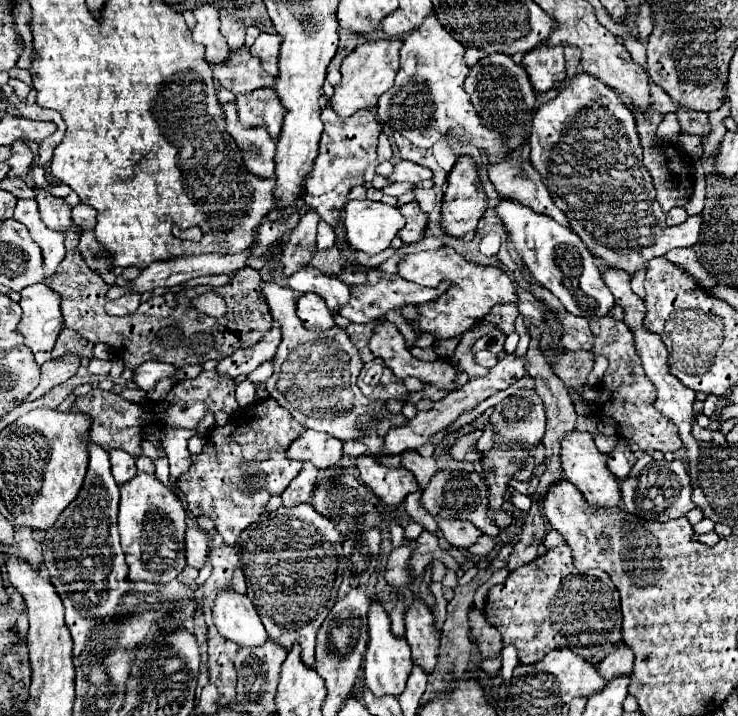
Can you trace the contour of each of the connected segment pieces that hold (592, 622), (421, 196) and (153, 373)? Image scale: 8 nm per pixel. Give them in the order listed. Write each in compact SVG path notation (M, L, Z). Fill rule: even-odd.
M567 544L513 570L503 584L489 590L485 618L501 632L503 646L513 644L521 664L537 664L555 648L571 648L591 664L599 664L615 646L623 644L619 592L609 574L591 570L579 574L571 562Z
M413 188L413 194L415 194L415 200L419 202L421 210L423 212L431 212L435 208L435 192L433 190L423 190L423 188Z
M145 362L145 364L141 364L141 368L135 370L133 382L135 382L141 390L149 392L161 378L171 378L171 380L175 380L173 376L175 376L175 368L173 368L173 366L169 366L169 364L165 364L165 362Z

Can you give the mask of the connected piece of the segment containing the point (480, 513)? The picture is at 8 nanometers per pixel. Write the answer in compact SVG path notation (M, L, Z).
M439 470L437 476L433 476L429 488L423 490L421 494L421 506L433 516L433 518L459 518L459 520L469 520L475 524L483 534L495 538L499 536L499 528L489 520L487 508L489 508L489 490L481 482L477 472L471 474L451 474Z

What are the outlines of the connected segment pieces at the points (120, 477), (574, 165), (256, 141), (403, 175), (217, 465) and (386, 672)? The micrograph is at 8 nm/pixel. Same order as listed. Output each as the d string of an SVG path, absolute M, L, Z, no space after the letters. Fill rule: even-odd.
M115 450L115 452L109 452L111 456L111 468L113 468L113 478L115 482L121 486L125 482L129 482L135 474L137 474L137 468L135 468L135 460L133 456L129 456L125 450Z
M577 74L573 80L557 84L559 96L543 104L531 122L531 164L541 174L543 184L551 192L557 208L569 218L569 228L583 240L589 252L603 260L607 268L617 268L633 276L637 270L647 268L647 262L655 256L665 256L673 248L693 246L699 238L701 218L691 216L679 226L667 226L661 222L661 206L655 200L655 188L647 168L643 166L643 150L635 130L635 120L621 100L621 96L605 86L601 80Z
M219 88L217 90L217 100L223 106L225 114L227 114L227 132L237 140L245 166L249 168L249 172L267 178L273 176L275 172L275 142L271 140L271 136L265 132L265 128L241 128L241 122L237 120L237 106L235 106L235 96L233 92Z
M399 162L393 166L393 172L387 176L389 182L411 182L411 184L419 184L421 180L427 180L431 178L433 172L429 168L423 168L415 162Z
M273 398L231 414L225 426L209 432L203 452L191 458L191 468L177 480L177 488L185 494L191 514L211 518L225 544L233 546L237 536L263 514L269 498L281 494L301 472L303 464L289 460L287 448L303 430L305 426Z
M373 602L373 608L369 610L369 646L367 646L367 654L365 654L365 682L367 682L367 688L375 696L387 696L387 694L399 696L405 690L411 668L413 668L413 660L411 660L409 644L405 642L405 638L393 636L391 620L389 620L387 612L383 610L383 604Z

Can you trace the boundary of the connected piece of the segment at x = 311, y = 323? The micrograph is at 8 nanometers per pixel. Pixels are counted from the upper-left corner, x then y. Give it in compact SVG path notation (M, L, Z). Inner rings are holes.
M309 292L297 300L297 316L307 330L329 330L335 326L333 314L325 306L325 300Z

